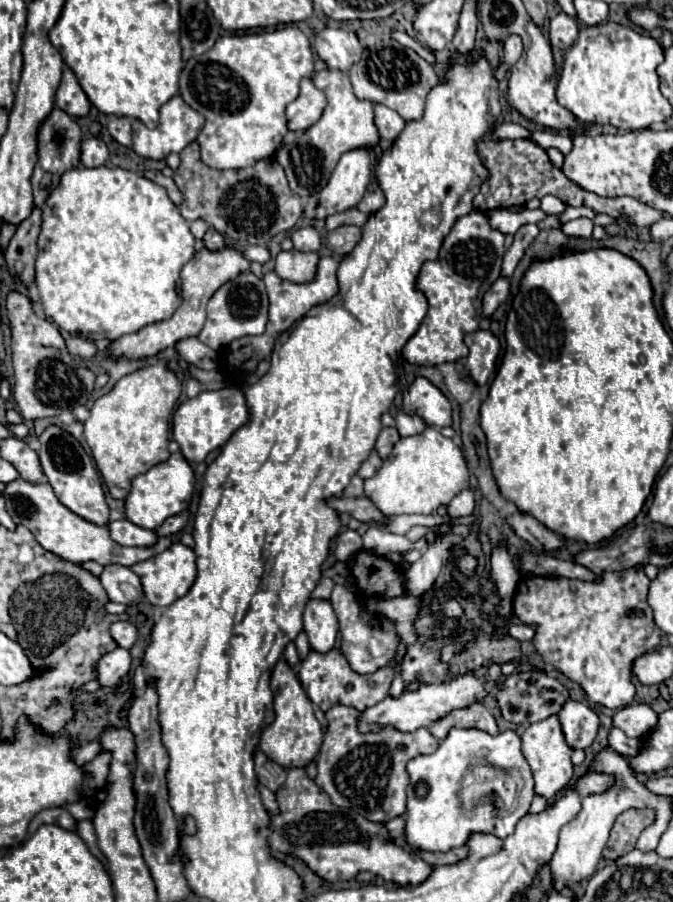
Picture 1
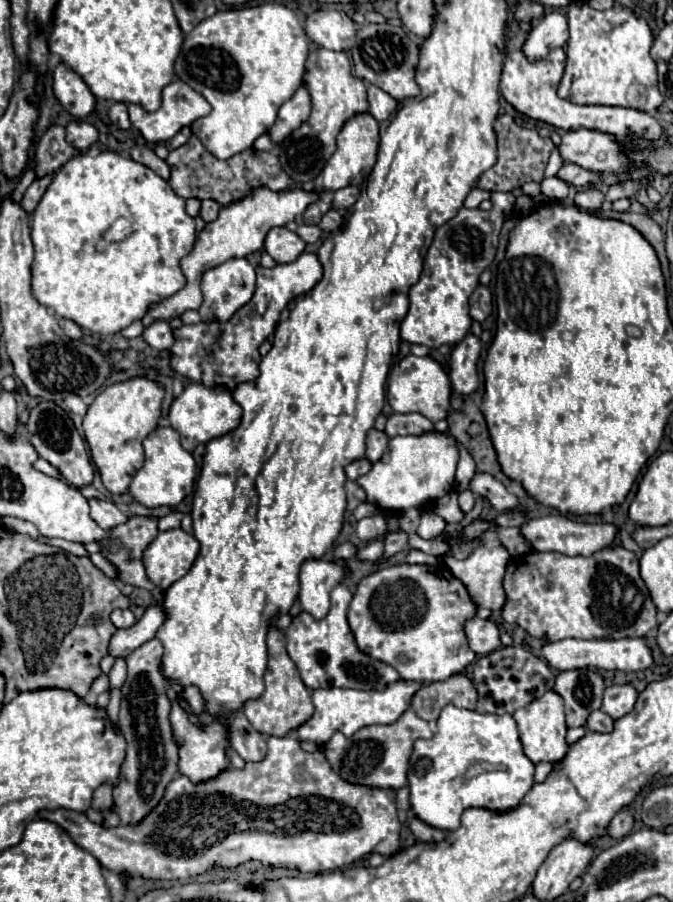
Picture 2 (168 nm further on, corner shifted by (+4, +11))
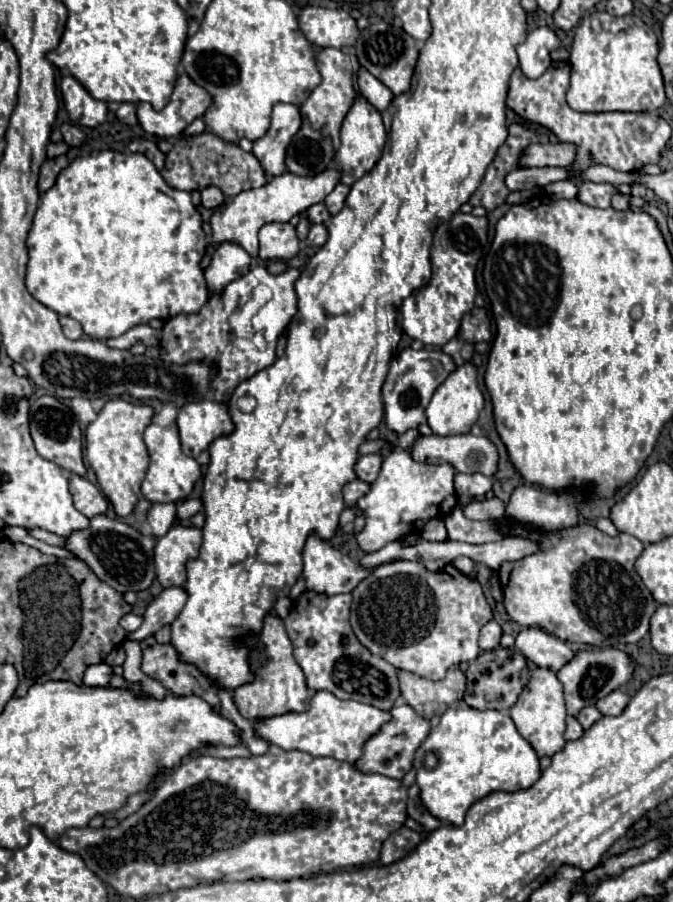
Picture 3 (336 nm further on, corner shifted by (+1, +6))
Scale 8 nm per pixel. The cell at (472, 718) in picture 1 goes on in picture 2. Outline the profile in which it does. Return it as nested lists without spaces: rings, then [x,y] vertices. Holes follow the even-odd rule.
[[[454,675],[446,681],[424,685],[412,699],[412,709],[424,721],[436,721],[446,705],[462,709],[476,709],[478,691],[466,675]]]

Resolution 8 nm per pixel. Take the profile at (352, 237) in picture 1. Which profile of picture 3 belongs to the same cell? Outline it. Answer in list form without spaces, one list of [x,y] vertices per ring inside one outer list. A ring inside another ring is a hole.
[[[319,202],[319,204],[309,206],[305,212],[301,212],[301,216],[305,216],[307,220],[311,220],[313,224],[321,224],[321,222],[325,222],[329,218],[329,212],[327,212],[325,204]]]

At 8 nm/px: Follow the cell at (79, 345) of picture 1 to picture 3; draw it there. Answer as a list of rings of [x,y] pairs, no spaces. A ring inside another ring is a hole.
[[[59,316],[59,322],[61,322],[61,328],[63,328],[63,332],[65,332],[67,338],[77,340],[77,338],[83,336],[83,328],[81,328],[81,324],[77,320],[73,320],[69,316]]]

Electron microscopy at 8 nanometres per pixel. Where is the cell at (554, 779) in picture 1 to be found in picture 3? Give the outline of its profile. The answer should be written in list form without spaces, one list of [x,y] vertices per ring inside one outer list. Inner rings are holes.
[[[533,668],[529,672],[529,682],[521,692],[521,698],[511,706],[511,718],[519,730],[519,734],[531,742],[539,756],[553,756],[565,746],[565,702],[563,702],[563,686],[557,674],[549,668]]]

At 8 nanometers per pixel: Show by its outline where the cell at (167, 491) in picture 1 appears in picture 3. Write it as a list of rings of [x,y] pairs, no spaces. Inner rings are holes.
[[[149,424],[145,434],[145,444],[149,448],[149,456],[151,456],[151,464],[147,468],[147,476],[141,484],[141,492],[149,502],[177,502],[177,500],[185,500],[195,482],[201,478],[201,468],[197,464],[195,458],[189,458],[183,454],[181,450],[181,442],[179,442],[179,434],[177,434],[177,424],[171,426],[157,426],[157,424]]]

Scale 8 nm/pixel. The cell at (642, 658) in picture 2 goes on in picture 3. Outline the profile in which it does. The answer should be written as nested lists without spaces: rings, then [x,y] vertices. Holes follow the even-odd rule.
[[[525,628],[515,636],[515,648],[537,666],[549,666],[555,672],[573,658],[573,650],[559,638],[541,628]]]

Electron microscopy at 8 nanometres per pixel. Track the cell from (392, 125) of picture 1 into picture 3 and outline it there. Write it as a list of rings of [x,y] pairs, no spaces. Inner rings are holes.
[[[359,68],[359,72],[355,74],[355,82],[361,96],[365,96],[377,110],[385,110],[393,100],[393,92],[385,84],[381,84],[373,74],[369,74],[365,68]]]

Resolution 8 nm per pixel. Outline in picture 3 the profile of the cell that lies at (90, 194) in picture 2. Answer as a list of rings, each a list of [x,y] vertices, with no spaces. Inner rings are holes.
[[[105,150],[95,156],[73,160],[65,170],[61,170],[61,174],[57,174],[57,182],[47,192],[43,192],[37,212],[33,216],[33,224],[27,234],[27,250],[29,250],[29,262],[27,262],[25,286],[31,292],[31,296],[37,298],[47,308],[55,310],[57,314],[75,318],[83,326],[83,332],[97,340],[121,336],[125,330],[131,330],[133,326],[139,326],[139,324],[147,324],[153,318],[165,320],[177,314],[197,314],[197,310],[201,310],[201,306],[209,298],[205,272],[201,268],[201,258],[207,250],[207,240],[203,234],[203,218],[199,210],[193,206],[189,192],[171,188],[159,174],[159,170],[153,166],[153,162],[145,158],[145,154],[123,154],[115,150]]]

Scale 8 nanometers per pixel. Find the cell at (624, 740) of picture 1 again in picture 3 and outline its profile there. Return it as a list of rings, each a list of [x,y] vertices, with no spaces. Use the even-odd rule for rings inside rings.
[[[585,706],[585,708],[581,708],[581,710],[579,710],[579,716],[577,716],[577,720],[581,722],[581,726],[583,726],[585,730],[591,728],[599,718],[601,718],[601,712],[599,712],[595,706]]]

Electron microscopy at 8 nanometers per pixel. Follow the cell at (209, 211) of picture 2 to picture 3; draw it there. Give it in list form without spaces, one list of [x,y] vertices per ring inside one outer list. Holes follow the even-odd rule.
[[[207,186],[205,190],[201,190],[201,204],[205,208],[217,208],[223,204],[223,200],[225,196],[221,190],[217,190],[217,186]]]

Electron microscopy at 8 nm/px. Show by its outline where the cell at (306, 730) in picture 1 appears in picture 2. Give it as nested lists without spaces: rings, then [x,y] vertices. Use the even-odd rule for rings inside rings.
[[[270,627],[268,631],[268,667],[266,667],[264,681],[266,681],[266,691],[262,693],[262,697],[254,701],[246,701],[242,709],[246,719],[258,733],[264,733],[268,737],[284,737],[296,731],[300,725],[304,725],[312,717],[314,705],[310,699],[310,691],[302,683],[294,661],[286,653],[284,633],[276,627]]]

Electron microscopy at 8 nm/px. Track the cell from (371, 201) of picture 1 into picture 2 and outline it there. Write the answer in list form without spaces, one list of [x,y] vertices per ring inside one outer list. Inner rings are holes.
[[[344,187],[344,189],[338,189],[334,193],[334,207],[336,209],[350,209],[350,205],[354,205],[354,201],[358,199],[358,193],[360,193],[360,187]]]

